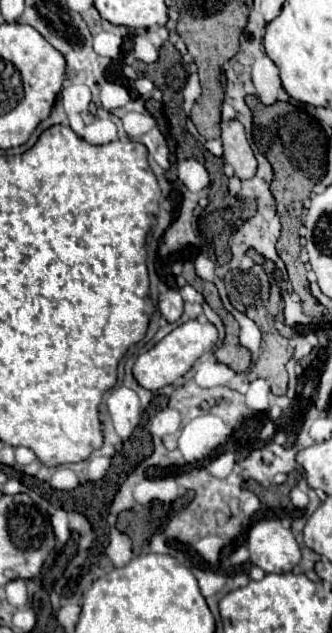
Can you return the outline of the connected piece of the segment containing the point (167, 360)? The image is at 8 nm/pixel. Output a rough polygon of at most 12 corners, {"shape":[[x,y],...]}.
{"shape":[[181,323],[137,357],[133,375],[151,391],[179,381],[219,333]]}

